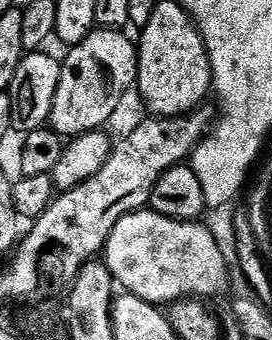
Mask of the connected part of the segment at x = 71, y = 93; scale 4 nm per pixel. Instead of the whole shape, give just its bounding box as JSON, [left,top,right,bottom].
[49,28,139,139]

